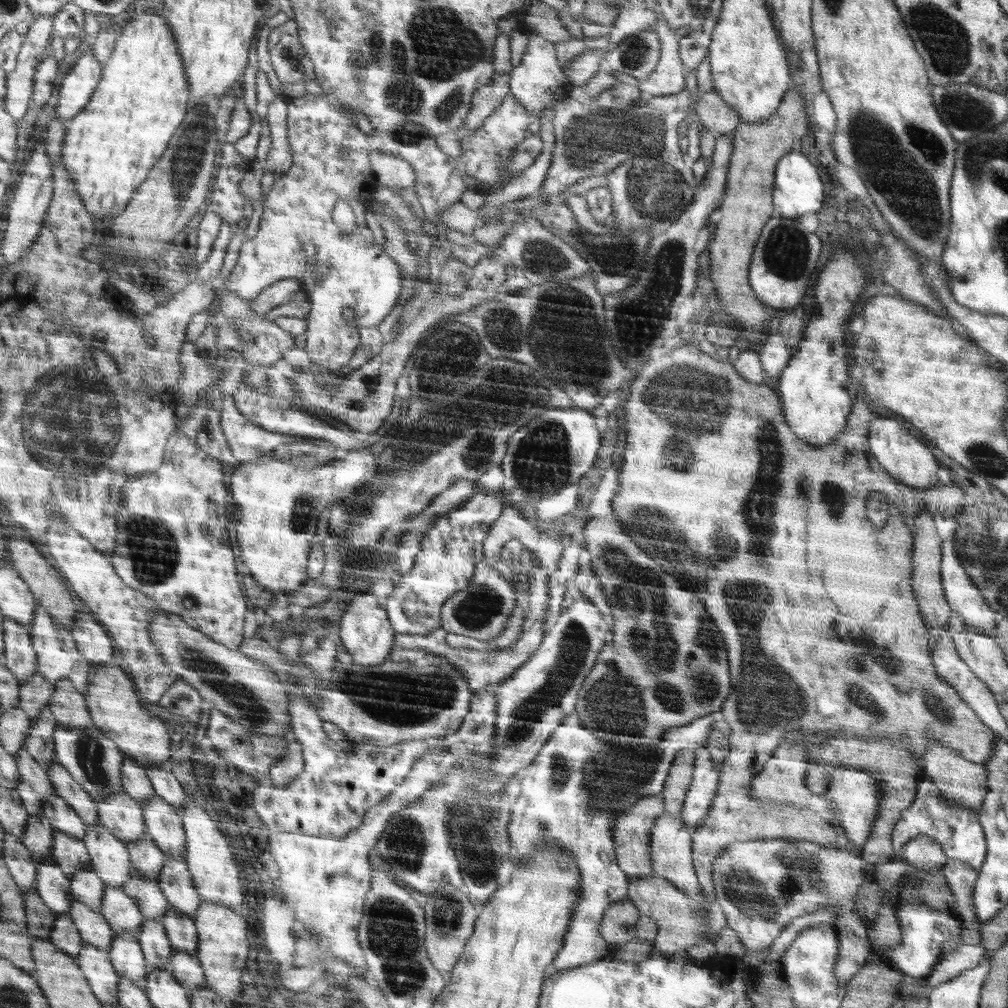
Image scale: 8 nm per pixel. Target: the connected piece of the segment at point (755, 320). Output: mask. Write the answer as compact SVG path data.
M794 88L786 92L783 102L776 110L774 116L762 123L739 124L738 128L732 132L733 153L730 157L727 172L727 189L721 206L719 207L721 220L717 222L715 234L712 236L710 245L711 276L716 284L716 306L725 312L730 312L732 316L740 322L740 332L753 344L752 349L760 349L767 336L774 332L772 325L772 313L777 314L778 310L764 304L763 300L752 290L749 283L749 266L752 260L752 253L757 238L762 232L763 226L770 217L778 216L775 206L775 171L783 156L794 150L794 144L800 142L800 138L806 134L808 128L808 116L804 108L804 100L800 96L798 89Z

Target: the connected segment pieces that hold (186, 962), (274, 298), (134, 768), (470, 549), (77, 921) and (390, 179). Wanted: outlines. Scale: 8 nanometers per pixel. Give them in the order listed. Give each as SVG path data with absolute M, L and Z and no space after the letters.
M174 951L172 962L166 965L166 968L180 984L186 986L190 994L194 989L206 985L200 962L195 956L188 956L186 952Z
M283 278L248 302L256 314L264 315L275 306L284 304L287 298L298 290L301 290L301 282L297 278Z
M128 757L123 758L122 785L123 790L140 806L144 801L156 795L152 783L145 773L145 768Z
M478 492L461 507L436 520L431 525L432 528L428 532L424 532L424 534L428 534L428 538L423 540L421 551L416 557L412 570L407 575L394 576L394 587L386 601L385 609L396 632L426 636L442 626L442 608L454 595L454 592L462 591L463 588L470 586L474 566L476 566L476 562L482 560L482 540L486 538L492 522L500 516L502 508L504 508L502 498Z
M73 900L69 916L79 930L84 943L90 943L106 954L110 952L114 931L99 912L94 912L86 904Z
M374 152L369 154L369 160L372 163L376 185L390 187L395 193L406 187L414 186L416 175L406 160L397 156Z

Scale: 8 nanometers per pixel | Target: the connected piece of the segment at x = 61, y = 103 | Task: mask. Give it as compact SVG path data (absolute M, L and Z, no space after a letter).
M90 47L82 48L80 54L74 67L62 79L59 89L56 116L65 123L91 102L91 96L95 94L103 75L103 66L96 61Z

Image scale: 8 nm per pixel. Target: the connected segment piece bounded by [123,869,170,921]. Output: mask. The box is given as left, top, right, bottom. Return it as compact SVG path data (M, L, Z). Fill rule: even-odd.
M135 869L132 870L123 890L126 892L126 896L131 896L131 899L135 900L143 917L148 920L160 921L168 912L170 904L161 893L161 888L148 884L148 881Z

